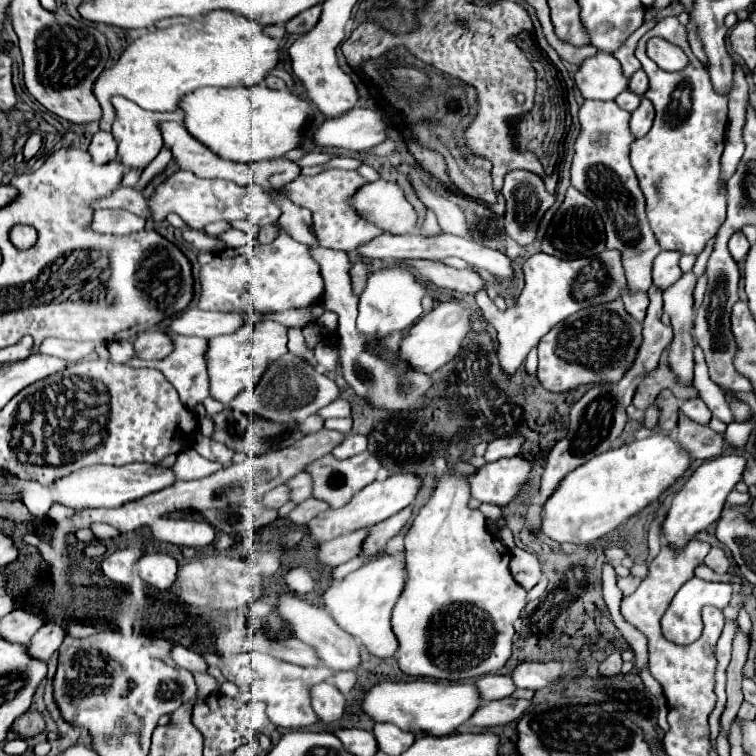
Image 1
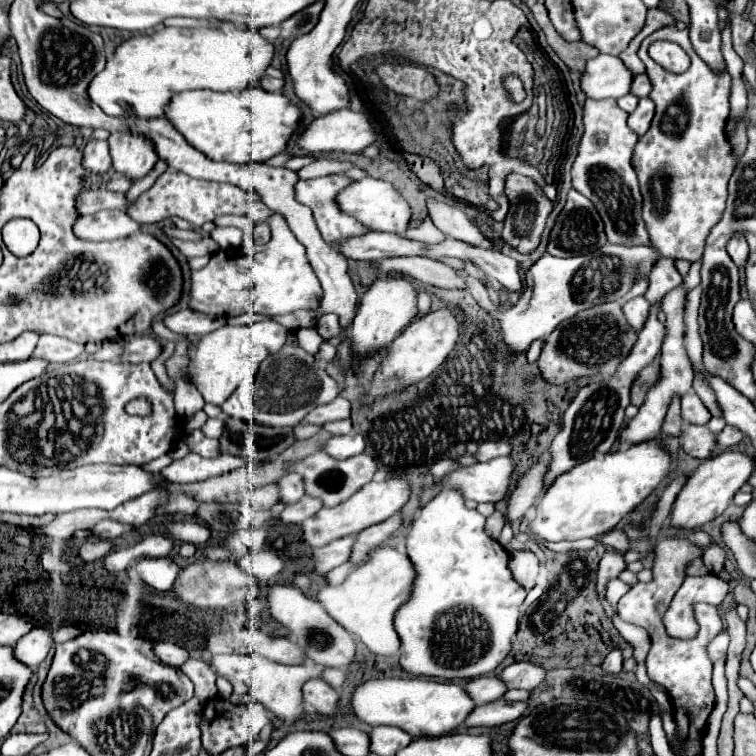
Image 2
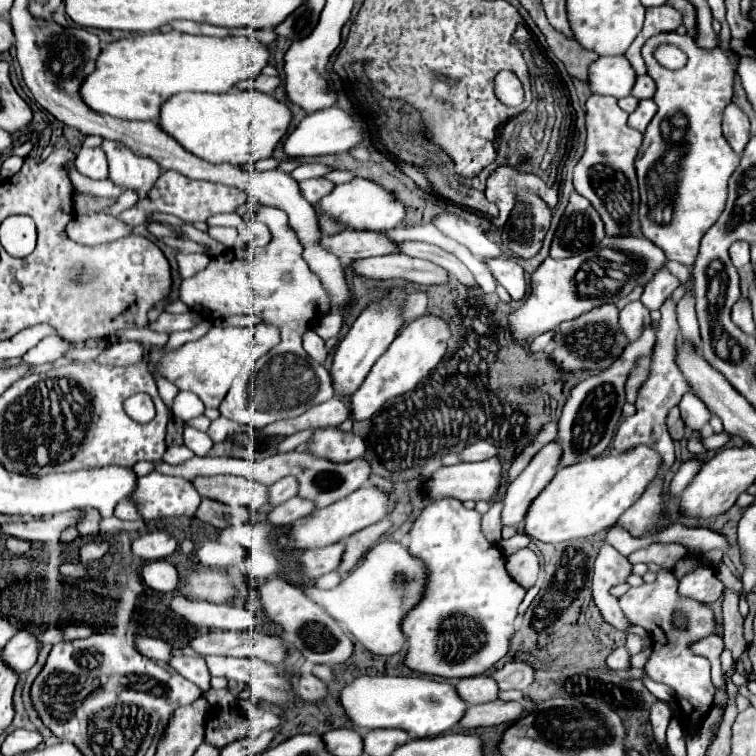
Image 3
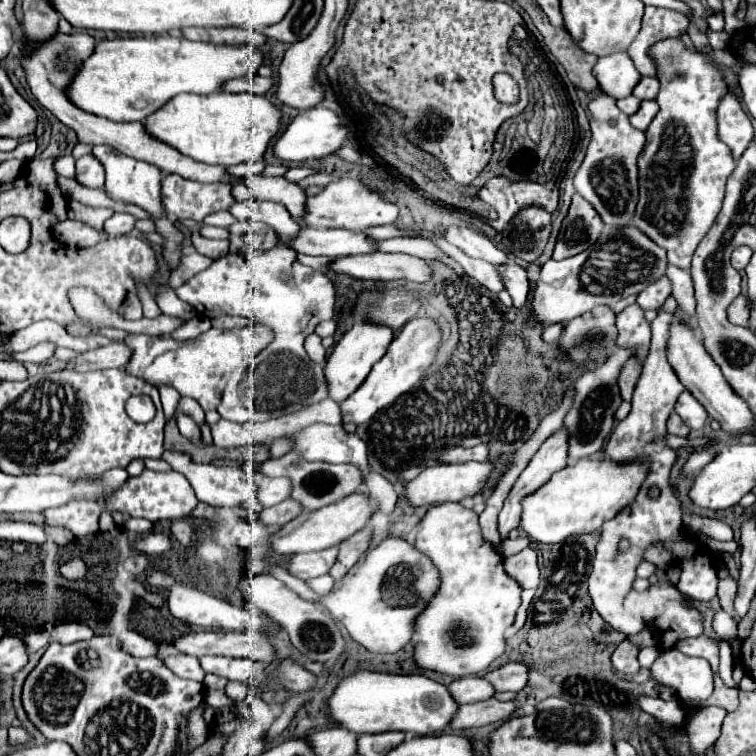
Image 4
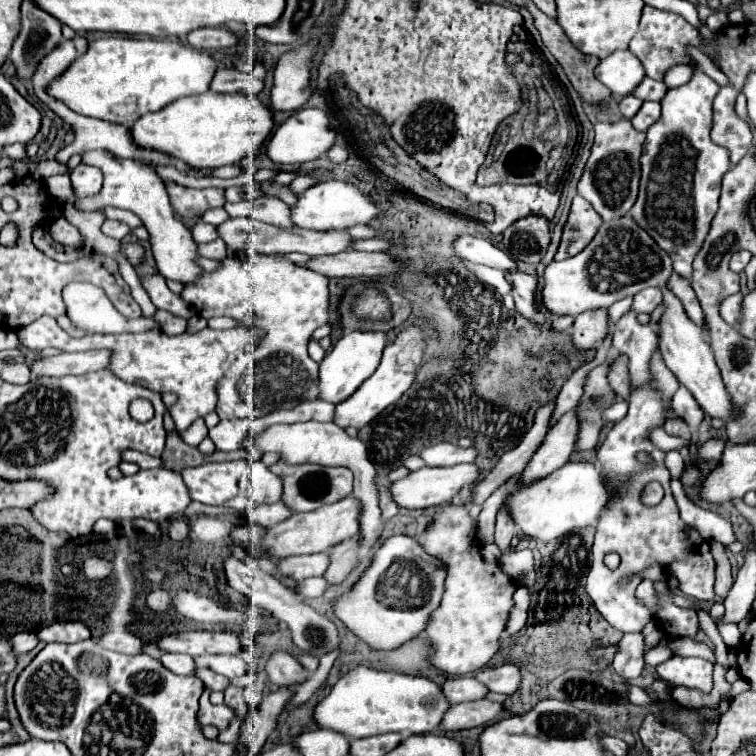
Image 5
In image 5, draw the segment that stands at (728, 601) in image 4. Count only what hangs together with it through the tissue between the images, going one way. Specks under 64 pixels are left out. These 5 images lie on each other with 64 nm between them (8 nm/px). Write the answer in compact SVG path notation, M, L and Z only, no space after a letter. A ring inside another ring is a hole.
M710 542L710 552L716 560L716 594L720 598L726 598L728 596L728 590L732 588L734 580L730 576L730 562L726 558L726 548L718 542Z

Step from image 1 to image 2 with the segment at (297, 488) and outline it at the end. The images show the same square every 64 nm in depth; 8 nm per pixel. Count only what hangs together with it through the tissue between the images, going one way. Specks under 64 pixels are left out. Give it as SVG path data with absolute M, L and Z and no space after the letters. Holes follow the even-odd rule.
M288 474L284 480L280 480L280 502L282 504L294 504L304 496L304 480L300 474Z

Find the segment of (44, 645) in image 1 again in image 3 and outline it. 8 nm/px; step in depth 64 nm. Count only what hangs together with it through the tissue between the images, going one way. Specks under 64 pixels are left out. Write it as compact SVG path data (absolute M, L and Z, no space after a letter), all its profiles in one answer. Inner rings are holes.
M22 630L20 634L16 634L4 648L4 662L12 664L12 668L16 668L16 672L28 672L38 656L40 656L40 640L36 634L32 634L30 630Z

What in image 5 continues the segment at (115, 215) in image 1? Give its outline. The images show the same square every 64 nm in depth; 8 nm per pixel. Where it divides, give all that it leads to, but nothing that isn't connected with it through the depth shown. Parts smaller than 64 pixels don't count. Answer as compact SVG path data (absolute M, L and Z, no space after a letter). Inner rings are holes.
M60 218L60 220L56 220L56 222L50 222L50 224L48 224L48 234L50 234L56 242L60 242L60 244L64 244L64 246L72 246L72 248L84 246L84 238L82 238L80 230L78 230L76 226L72 226L72 224L70 224L68 220L64 220L64 218Z

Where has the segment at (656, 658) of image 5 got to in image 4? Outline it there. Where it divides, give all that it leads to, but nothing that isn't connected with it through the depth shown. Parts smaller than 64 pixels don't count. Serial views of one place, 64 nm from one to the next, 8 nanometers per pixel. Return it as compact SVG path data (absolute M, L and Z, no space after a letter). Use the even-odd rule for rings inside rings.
M657 646L643 648L638 655L640 666L642 668L650 668L659 655L660 650Z

